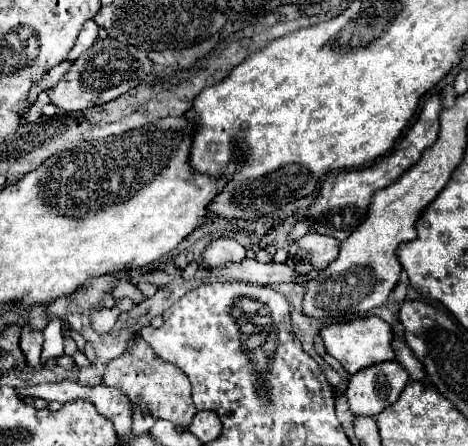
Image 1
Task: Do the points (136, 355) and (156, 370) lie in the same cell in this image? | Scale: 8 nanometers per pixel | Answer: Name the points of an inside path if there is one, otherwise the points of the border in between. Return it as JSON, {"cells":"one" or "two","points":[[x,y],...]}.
{"cells":"one","points":[[138,364]]}

